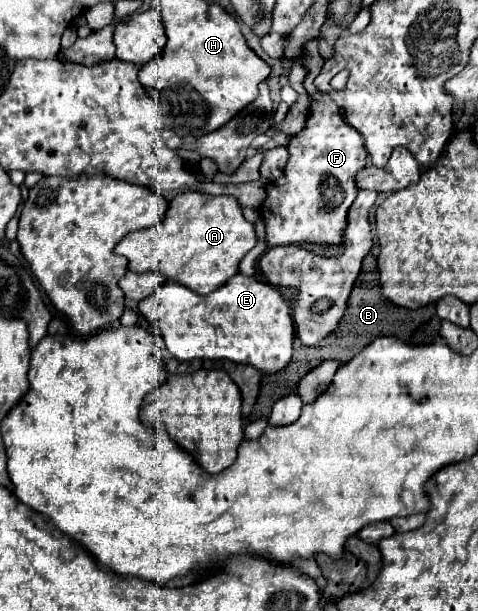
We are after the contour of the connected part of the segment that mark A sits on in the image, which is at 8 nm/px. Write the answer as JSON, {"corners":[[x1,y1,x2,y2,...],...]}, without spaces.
{"corners":[[186,191,170,201,164,221,128,233,116,245,116,253,128,259,128,269,134,273,156,271,194,293,208,295,238,273,238,263,256,241,254,225,244,219,234,197]]}

